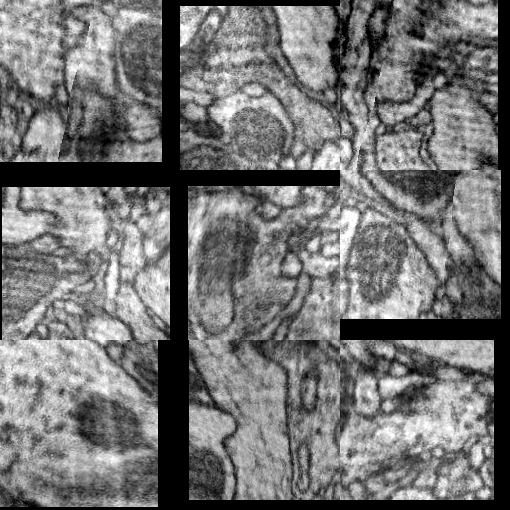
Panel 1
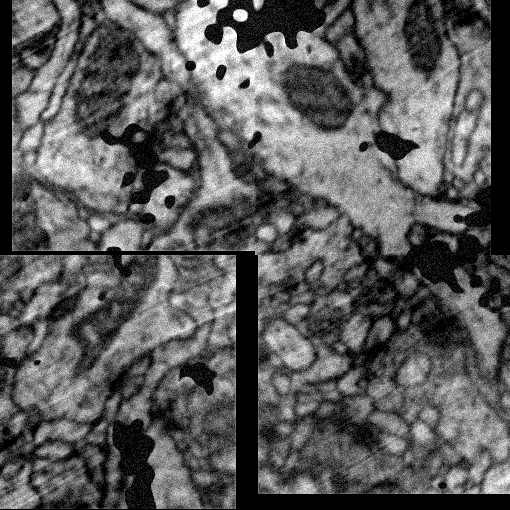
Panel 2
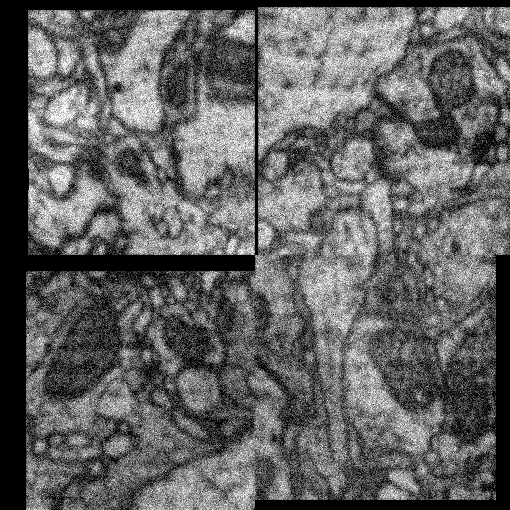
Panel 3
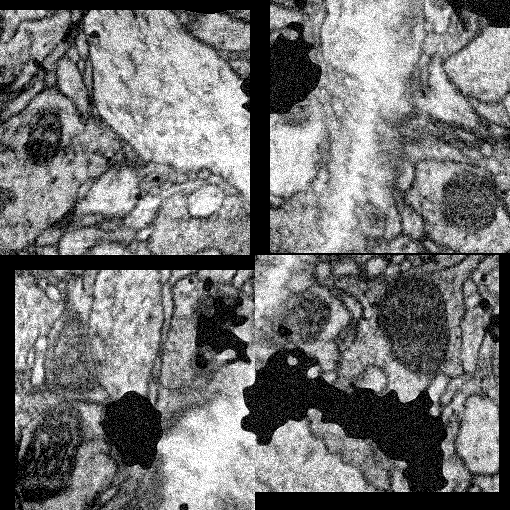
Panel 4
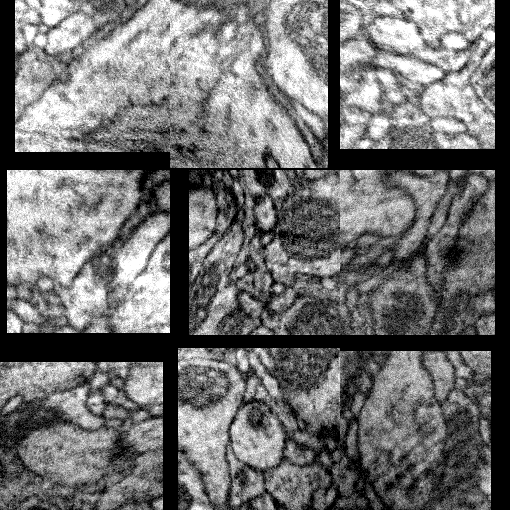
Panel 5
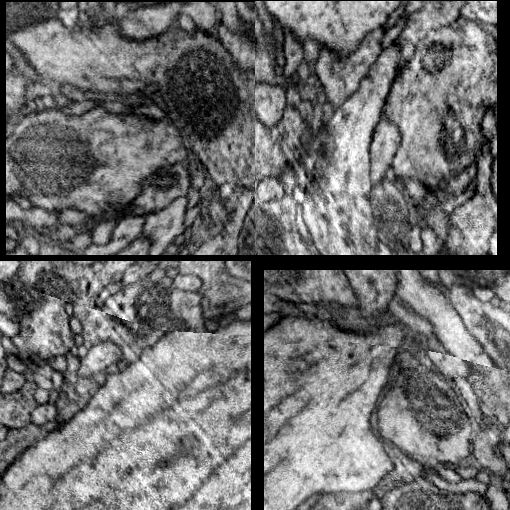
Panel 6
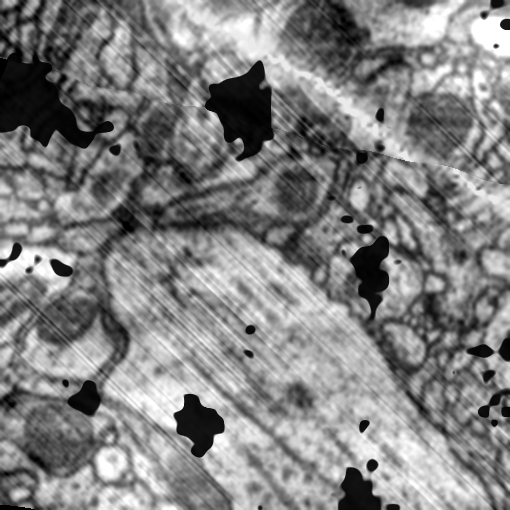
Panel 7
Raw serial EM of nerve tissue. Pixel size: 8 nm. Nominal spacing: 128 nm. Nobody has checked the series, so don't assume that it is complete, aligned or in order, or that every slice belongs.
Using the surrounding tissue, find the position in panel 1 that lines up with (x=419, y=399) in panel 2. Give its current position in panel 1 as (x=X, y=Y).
(x=241, y=78)

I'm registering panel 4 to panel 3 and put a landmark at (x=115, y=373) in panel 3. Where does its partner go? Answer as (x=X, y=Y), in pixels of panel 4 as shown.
(x=379, y=350)

